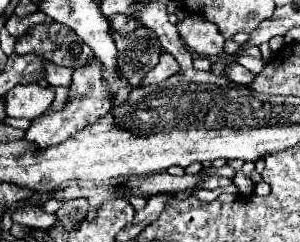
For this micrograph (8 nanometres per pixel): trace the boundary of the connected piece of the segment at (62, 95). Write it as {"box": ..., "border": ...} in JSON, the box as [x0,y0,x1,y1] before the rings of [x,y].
{"box":[43,85,71,115],"border":[[[71,85],[67,87],[51,87],[53,93],[55,93],[55,99],[51,103],[51,107],[43,113],[43,115],[49,115],[53,111],[59,111],[59,109],[65,109],[65,105],[69,103],[69,93],[71,93]]]}

